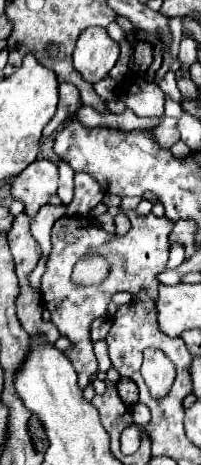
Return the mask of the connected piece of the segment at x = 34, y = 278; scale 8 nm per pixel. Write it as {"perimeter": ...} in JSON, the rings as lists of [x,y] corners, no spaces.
{"perimeter":[[[40,251],[40,261],[37,267],[30,273],[28,280],[34,291],[40,290],[40,282],[46,268],[47,257]]]}

